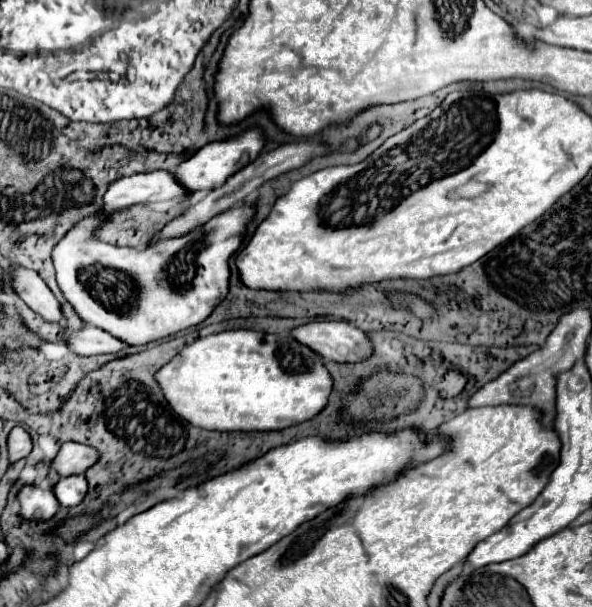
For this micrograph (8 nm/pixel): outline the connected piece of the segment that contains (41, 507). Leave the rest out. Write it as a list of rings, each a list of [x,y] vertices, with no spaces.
[[[24,485],[18,491],[16,497],[20,501],[20,515],[24,519],[48,521],[60,509],[60,503],[54,497],[54,493],[52,491],[44,491],[44,489],[36,487],[36,485]]]

